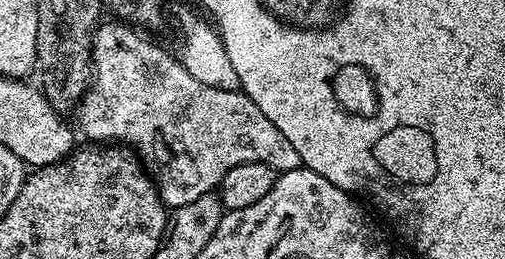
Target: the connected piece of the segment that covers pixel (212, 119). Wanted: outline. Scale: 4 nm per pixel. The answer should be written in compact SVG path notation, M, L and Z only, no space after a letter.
M117 19L103 20L98 28L94 30L92 80L90 88L86 90L86 94L83 95L76 106L79 125L77 125L77 128L80 130L80 133L80 128L82 128L83 135L90 140L87 142L121 143L123 146L136 151L137 156L143 162L154 161L155 167L158 168L158 173L156 172L158 194L167 210L172 211L176 207L184 207L184 203L193 203L195 199L200 199L200 195L215 192L219 188L222 176L230 171L232 167L237 167L242 163L264 163L278 173L287 173L302 165L302 160L296 152L296 147L292 147L292 143L288 143L288 139L284 139L284 131L280 131L280 127L276 127L276 123L272 123L272 119L268 119L268 115L264 115L264 111L260 111L260 107L256 107L256 103L252 103L252 99L248 99L245 93L241 91L220 91L216 87L208 87L204 83L200 83L200 79L192 79L192 75L188 75L188 71L176 60L173 52L168 53L154 42L149 41L148 38L141 37L138 33L141 32L137 28L131 27L129 24Z

